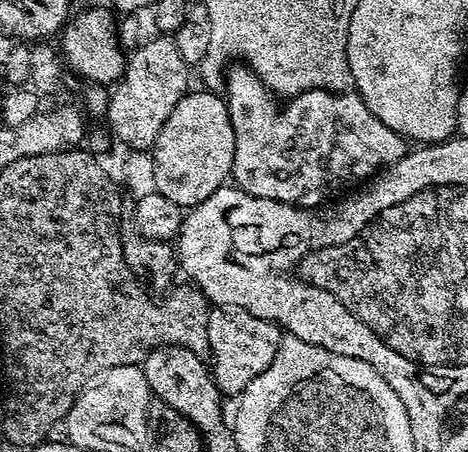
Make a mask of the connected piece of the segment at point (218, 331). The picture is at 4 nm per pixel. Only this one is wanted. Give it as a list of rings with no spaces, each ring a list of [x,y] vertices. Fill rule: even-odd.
[[[211,307],[207,318],[208,364],[212,369],[214,384],[226,398],[237,398],[250,385],[252,378],[264,374],[272,366],[272,358],[280,350],[284,333],[277,324],[264,318],[256,318],[243,308]]]

